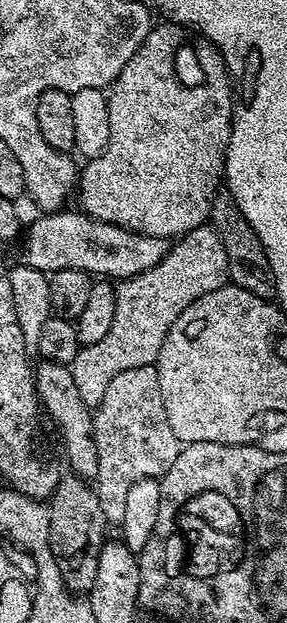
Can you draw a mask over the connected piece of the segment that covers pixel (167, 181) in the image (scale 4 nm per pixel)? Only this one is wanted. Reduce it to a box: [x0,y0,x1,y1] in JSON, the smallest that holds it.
[77,22,233,241]

